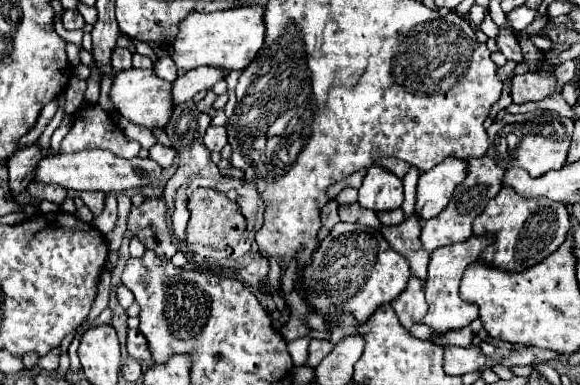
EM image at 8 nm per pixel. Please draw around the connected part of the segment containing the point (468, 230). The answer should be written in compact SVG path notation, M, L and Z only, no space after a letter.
M488 155L484 157L478 157L478 159L468 159L470 161L470 171L468 171L468 177L464 179L462 187L458 187L458 191L454 191L448 207L424 221L422 225L422 235L420 235L420 241L422 241L422 247L432 253L434 249L438 247L444 247L444 245L454 245L454 243L462 243L466 241L470 235L472 235L472 221L478 217L478 213L484 211L486 203L500 191L500 181L502 181L502 167L496 165L494 159L490 159Z

